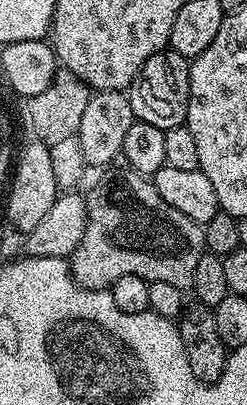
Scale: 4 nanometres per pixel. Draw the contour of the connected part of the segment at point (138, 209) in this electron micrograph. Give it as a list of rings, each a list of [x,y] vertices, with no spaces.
[[[128,168],[122,171],[122,174],[113,174],[95,183],[93,191],[84,195],[87,221],[83,240],[79,240],[79,246],[71,255],[73,279],[88,290],[108,290],[115,280],[119,280],[119,276],[139,276],[147,283],[162,282],[182,288],[192,287],[195,264],[199,264],[199,256],[207,252],[202,223],[171,208],[171,204],[167,204],[163,196],[155,192],[152,181],[146,175]]]

